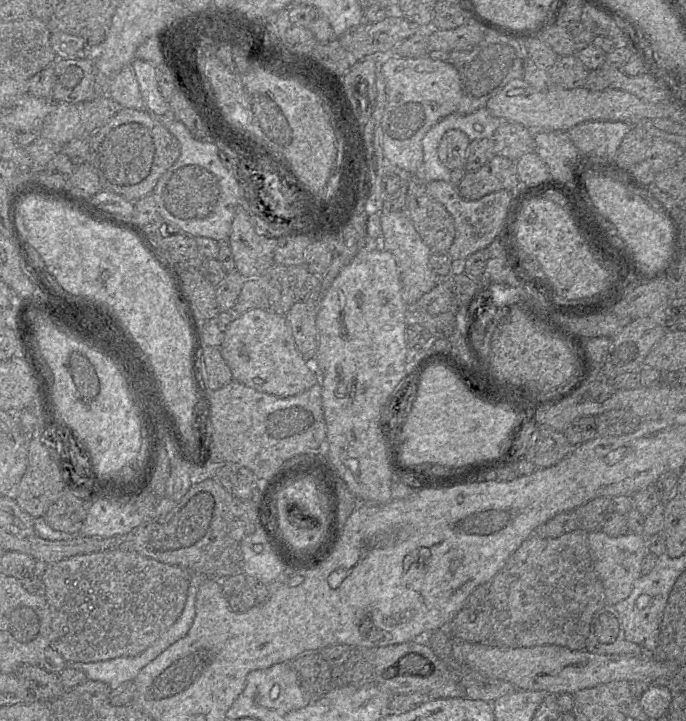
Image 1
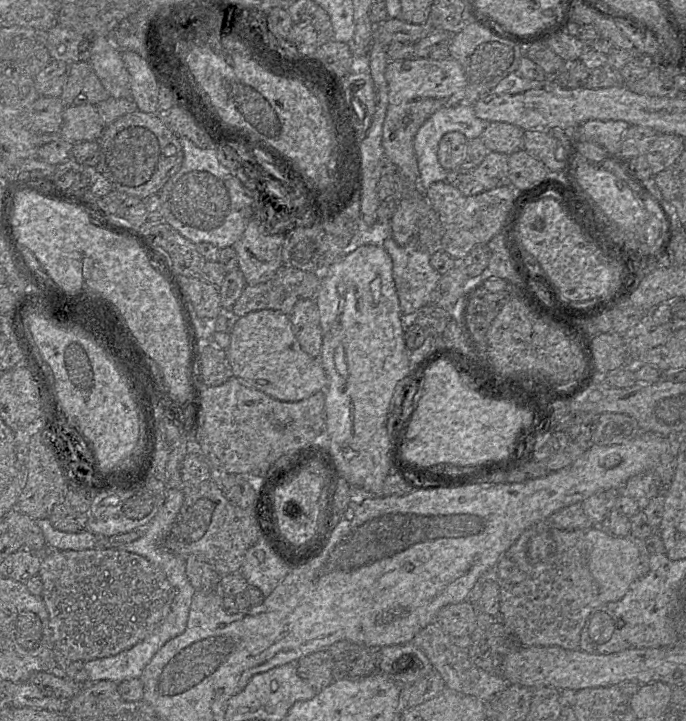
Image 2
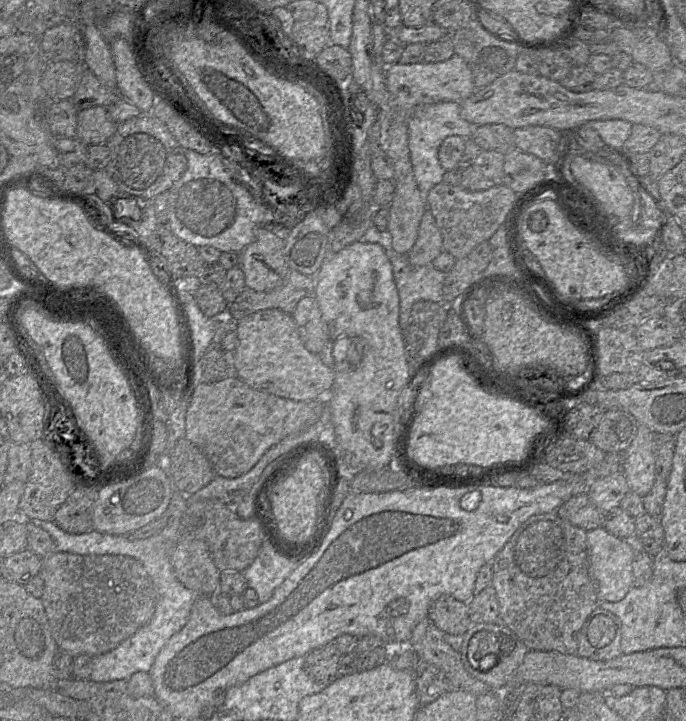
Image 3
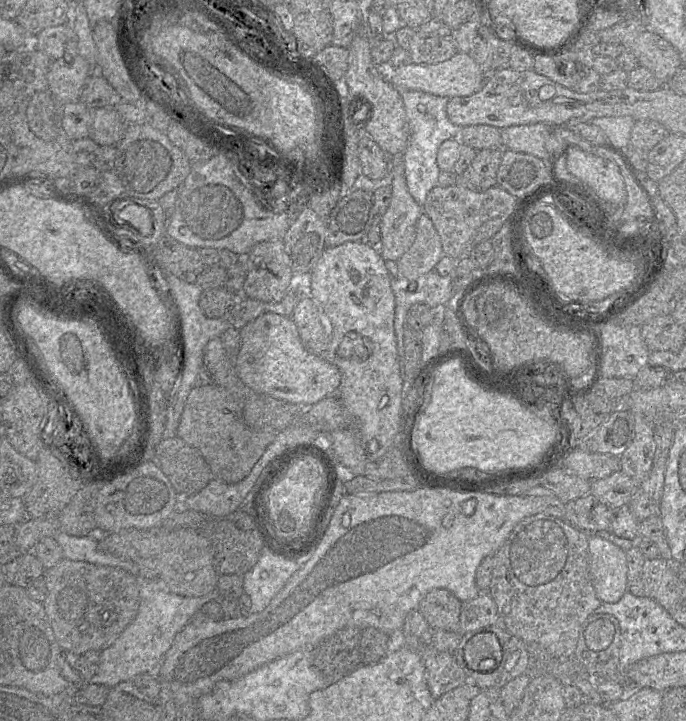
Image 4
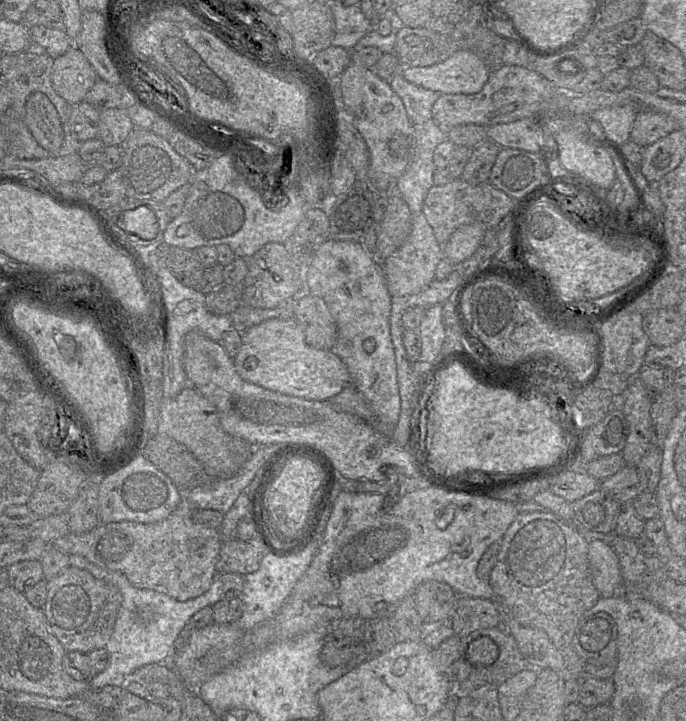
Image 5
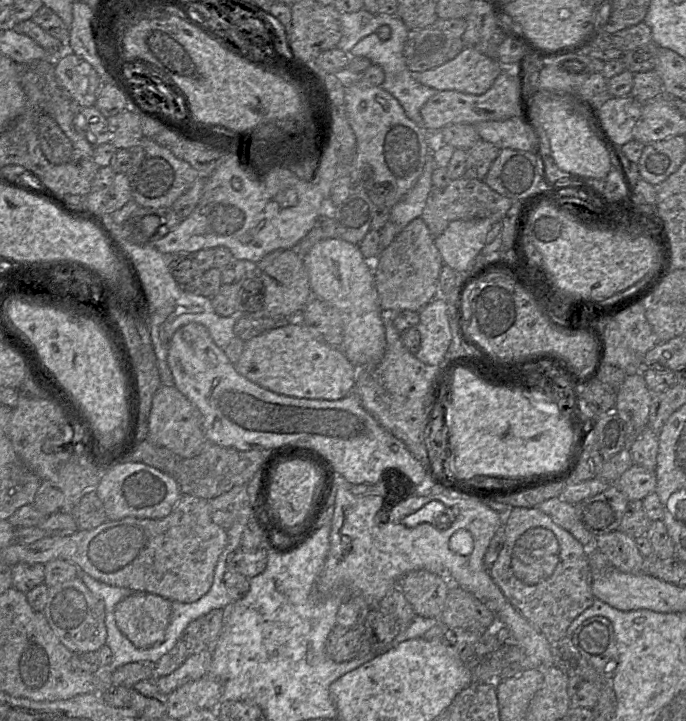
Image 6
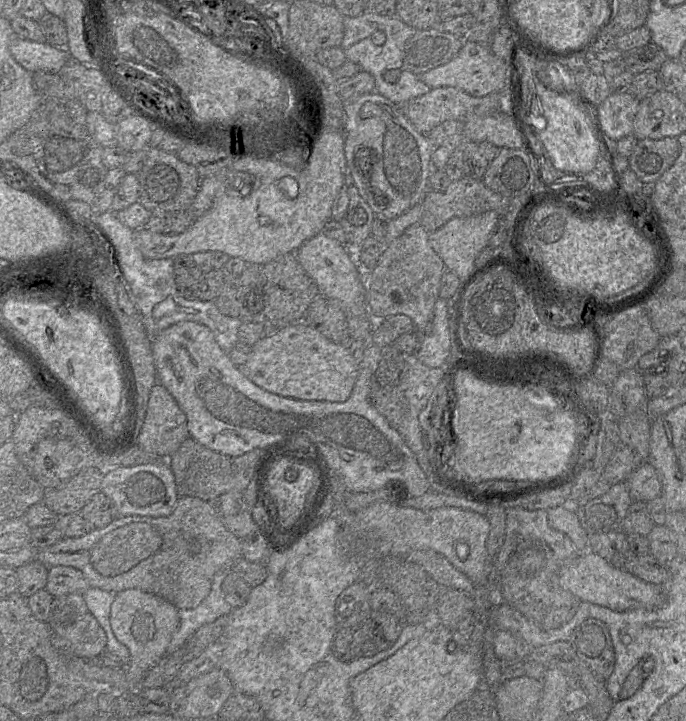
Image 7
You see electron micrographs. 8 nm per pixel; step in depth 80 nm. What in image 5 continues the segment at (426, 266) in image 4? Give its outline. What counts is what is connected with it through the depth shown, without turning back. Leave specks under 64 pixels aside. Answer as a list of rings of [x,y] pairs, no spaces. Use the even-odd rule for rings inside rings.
[[[425,215],[413,216],[411,231],[402,246],[385,260],[380,260],[391,297],[413,295],[421,292],[435,278],[439,262],[444,258],[442,246],[436,240]]]

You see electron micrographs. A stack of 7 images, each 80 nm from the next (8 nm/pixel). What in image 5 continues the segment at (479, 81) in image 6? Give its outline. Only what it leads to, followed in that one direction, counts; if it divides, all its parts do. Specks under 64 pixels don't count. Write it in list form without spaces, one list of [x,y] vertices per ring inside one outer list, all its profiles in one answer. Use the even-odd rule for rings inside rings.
[[[464,49],[431,66],[402,65],[402,75],[407,81],[440,94],[478,93],[490,73],[491,69],[476,54]]]

